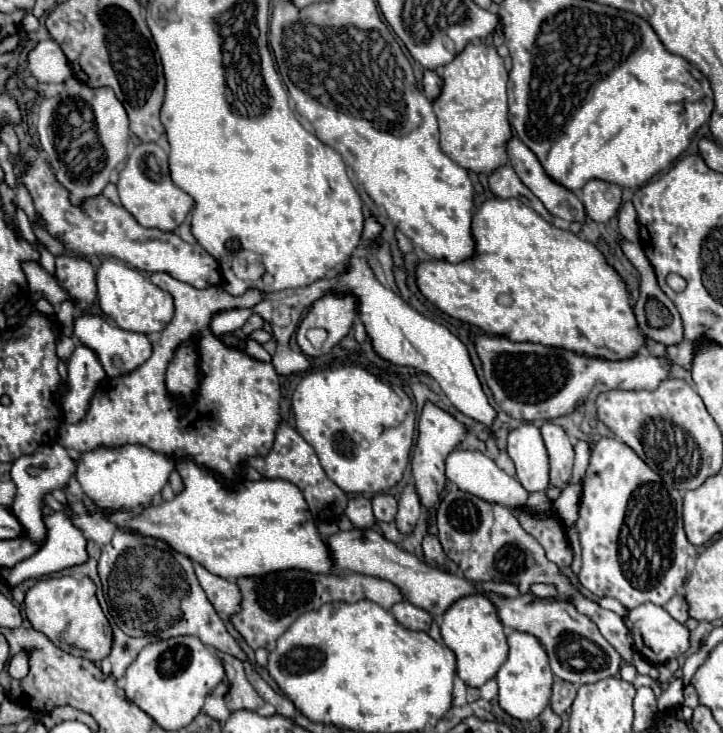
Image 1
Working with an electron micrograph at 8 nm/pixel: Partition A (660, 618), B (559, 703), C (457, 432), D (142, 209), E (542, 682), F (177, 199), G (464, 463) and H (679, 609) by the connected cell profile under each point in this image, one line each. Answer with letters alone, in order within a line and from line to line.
A
B
C
D F
E
G
H

